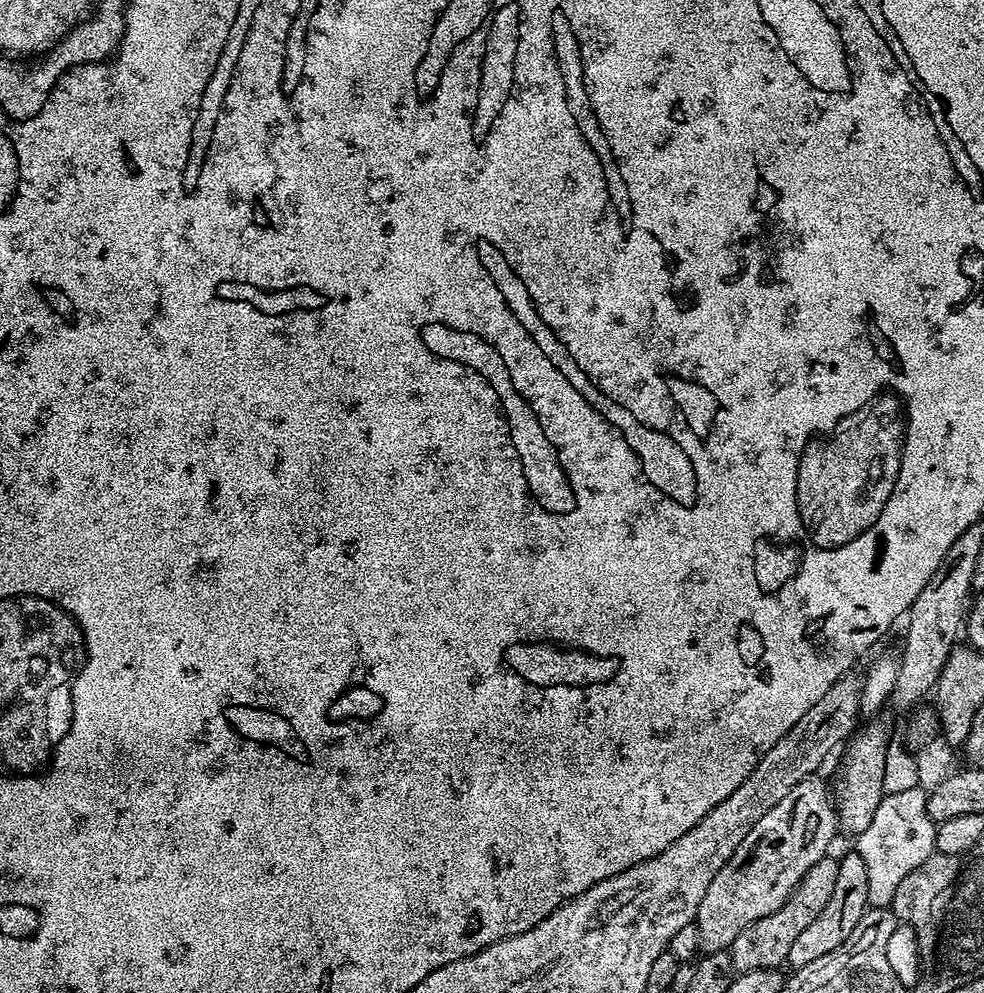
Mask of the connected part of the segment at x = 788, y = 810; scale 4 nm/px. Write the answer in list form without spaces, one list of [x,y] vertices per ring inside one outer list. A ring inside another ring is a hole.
[[[820,778],[798,782],[798,786],[794,786],[794,790],[790,790],[790,794],[786,794],[786,798],[782,798],[782,802],[774,806],[774,810],[758,818],[750,834],[742,838],[742,846],[734,850],[730,862],[726,862],[726,866],[722,866],[722,870],[714,874],[714,882],[710,882],[694,921],[700,939],[700,952],[707,954],[731,949],[734,938],[738,938],[738,934],[742,934],[746,926],[758,922],[758,918],[766,918],[766,914],[774,914],[774,910],[778,910],[790,898],[790,894],[802,882],[810,866],[829,855],[831,848],[828,847],[835,836],[838,836],[838,821],[836,809],[830,799],[829,785],[827,788]]]

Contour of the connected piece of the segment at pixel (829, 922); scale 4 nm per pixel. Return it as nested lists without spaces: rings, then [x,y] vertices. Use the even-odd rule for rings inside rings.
[[[856,850],[850,851],[849,856],[841,855],[839,861],[838,879],[834,881],[830,902],[826,902],[826,907],[818,913],[818,918],[814,918],[814,922],[810,922],[810,926],[806,926],[806,930],[802,930],[802,934],[798,934],[794,942],[790,942],[787,963],[792,964],[793,969],[810,966],[810,962],[830,954],[830,950],[838,950],[838,946],[842,946],[842,942],[846,942],[850,934],[858,932],[865,919],[864,911],[869,911],[866,862]]]

